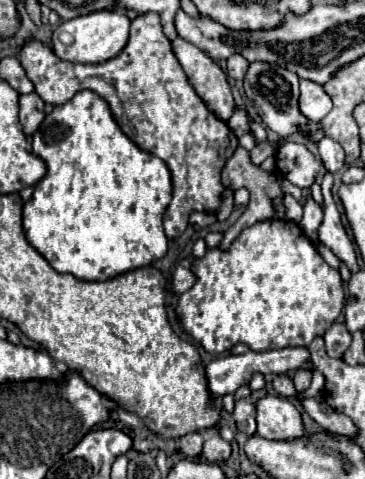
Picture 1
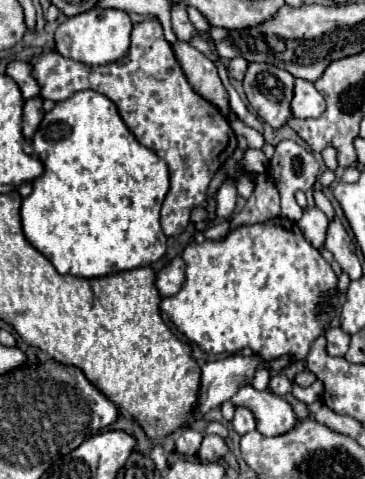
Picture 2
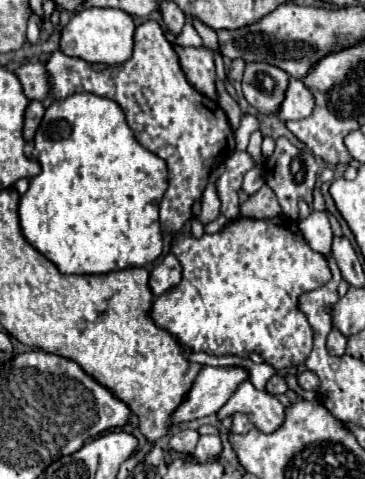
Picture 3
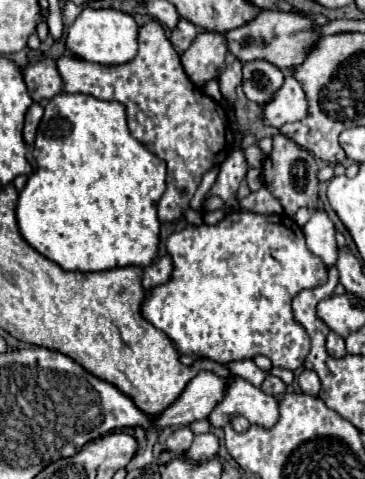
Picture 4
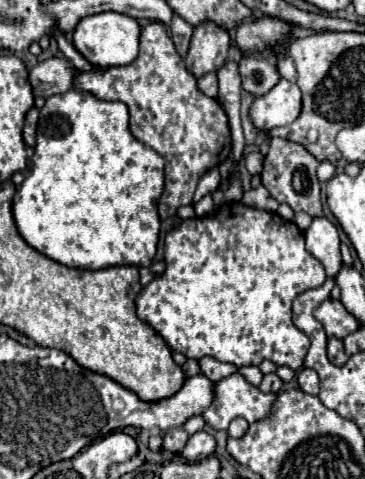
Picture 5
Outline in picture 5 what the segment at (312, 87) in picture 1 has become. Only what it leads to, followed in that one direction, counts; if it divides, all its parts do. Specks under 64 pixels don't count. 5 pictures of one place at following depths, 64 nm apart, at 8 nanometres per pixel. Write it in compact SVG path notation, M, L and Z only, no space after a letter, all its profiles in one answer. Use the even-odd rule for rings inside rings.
M284 78L266 92L264 96L256 96L250 106L250 122L260 130L272 130L276 126L286 126L294 122L302 108L300 88Z

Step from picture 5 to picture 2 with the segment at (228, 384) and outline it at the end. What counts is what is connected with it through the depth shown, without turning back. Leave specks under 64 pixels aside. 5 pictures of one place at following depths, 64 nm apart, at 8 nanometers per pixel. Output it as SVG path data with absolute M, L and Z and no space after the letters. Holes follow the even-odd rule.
M246 384L234 394L232 404L236 408L238 406L250 408L256 418L258 432L264 436L284 434L296 424L296 414L290 408L290 404L286 400L282 400L280 396L272 394L270 390L258 392L250 384Z

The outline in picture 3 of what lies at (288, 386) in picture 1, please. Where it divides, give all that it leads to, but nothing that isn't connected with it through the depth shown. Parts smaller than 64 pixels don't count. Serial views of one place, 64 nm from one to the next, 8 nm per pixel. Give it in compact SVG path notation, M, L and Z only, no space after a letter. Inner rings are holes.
M274 374L268 382L266 382L266 388L264 388L266 392L270 392L272 396L278 396L278 394L284 394L286 390L288 390L288 386L286 386L286 382L284 382L284 378L280 376L280 374Z

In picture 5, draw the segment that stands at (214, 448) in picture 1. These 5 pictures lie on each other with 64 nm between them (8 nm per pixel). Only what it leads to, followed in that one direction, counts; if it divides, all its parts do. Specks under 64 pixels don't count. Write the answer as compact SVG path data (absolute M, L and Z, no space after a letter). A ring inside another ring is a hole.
M196 432L188 438L188 444L180 450L180 456L186 458L186 462L200 462L214 454L216 440L208 432Z

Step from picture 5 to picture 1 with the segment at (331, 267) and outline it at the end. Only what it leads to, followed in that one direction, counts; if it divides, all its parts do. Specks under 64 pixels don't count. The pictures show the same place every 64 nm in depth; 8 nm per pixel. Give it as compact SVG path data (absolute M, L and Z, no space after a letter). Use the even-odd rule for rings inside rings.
M312 198L306 200L306 202L304 202L304 216L302 216L302 220L300 220L300 228L304 230L304 234L306 234L314 244L318 244L318 228L320 228L320 224L322 224L322 220L324 220L322 208L320 208Z

